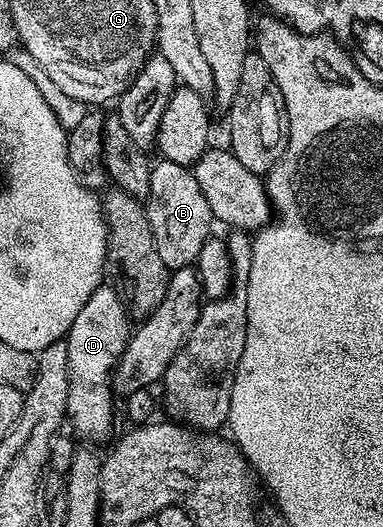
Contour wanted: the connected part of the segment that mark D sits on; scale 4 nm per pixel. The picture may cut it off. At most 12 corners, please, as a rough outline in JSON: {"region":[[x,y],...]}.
{"region":[[111,284],[65,337],[67,418],[83,440],[112,437],[111,374],[128,307]]}

